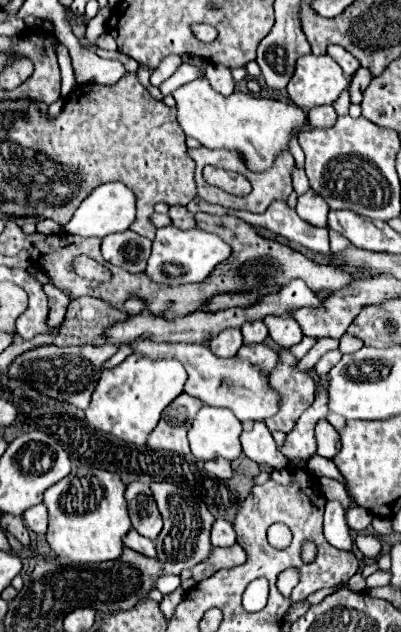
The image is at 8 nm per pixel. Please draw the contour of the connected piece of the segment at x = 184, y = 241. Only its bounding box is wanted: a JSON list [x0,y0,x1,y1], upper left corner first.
[146,226,232,286]

